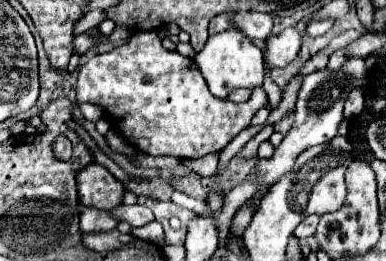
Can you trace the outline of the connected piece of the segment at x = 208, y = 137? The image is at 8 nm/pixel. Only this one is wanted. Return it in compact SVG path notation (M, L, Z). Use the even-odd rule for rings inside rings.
M140 30L126 44L96 54L80 68L76 102L100 106L110 126L138 152L184 160L224 150L236 134L250 126L254 114L268 104L268 94L264 86L256 86L244 104L214 98L192 58L166 50L156 32Z

